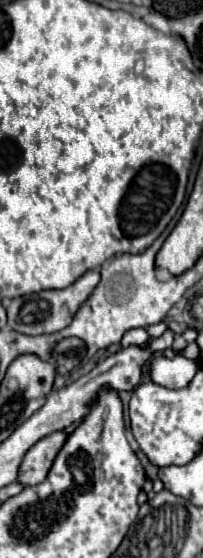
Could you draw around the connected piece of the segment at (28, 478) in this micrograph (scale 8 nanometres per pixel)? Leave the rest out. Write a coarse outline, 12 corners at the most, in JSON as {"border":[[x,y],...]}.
{"border":[[53,432],[33,444],[19,466],[17,482],[35,486],[67,434]]}

